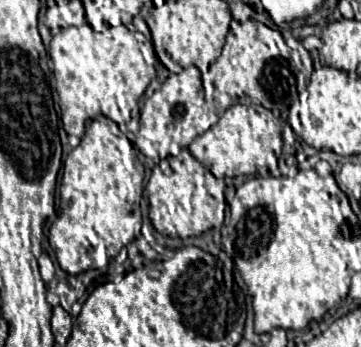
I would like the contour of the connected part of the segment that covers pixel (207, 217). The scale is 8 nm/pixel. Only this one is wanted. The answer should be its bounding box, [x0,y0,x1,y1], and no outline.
[144,148,227,238]

